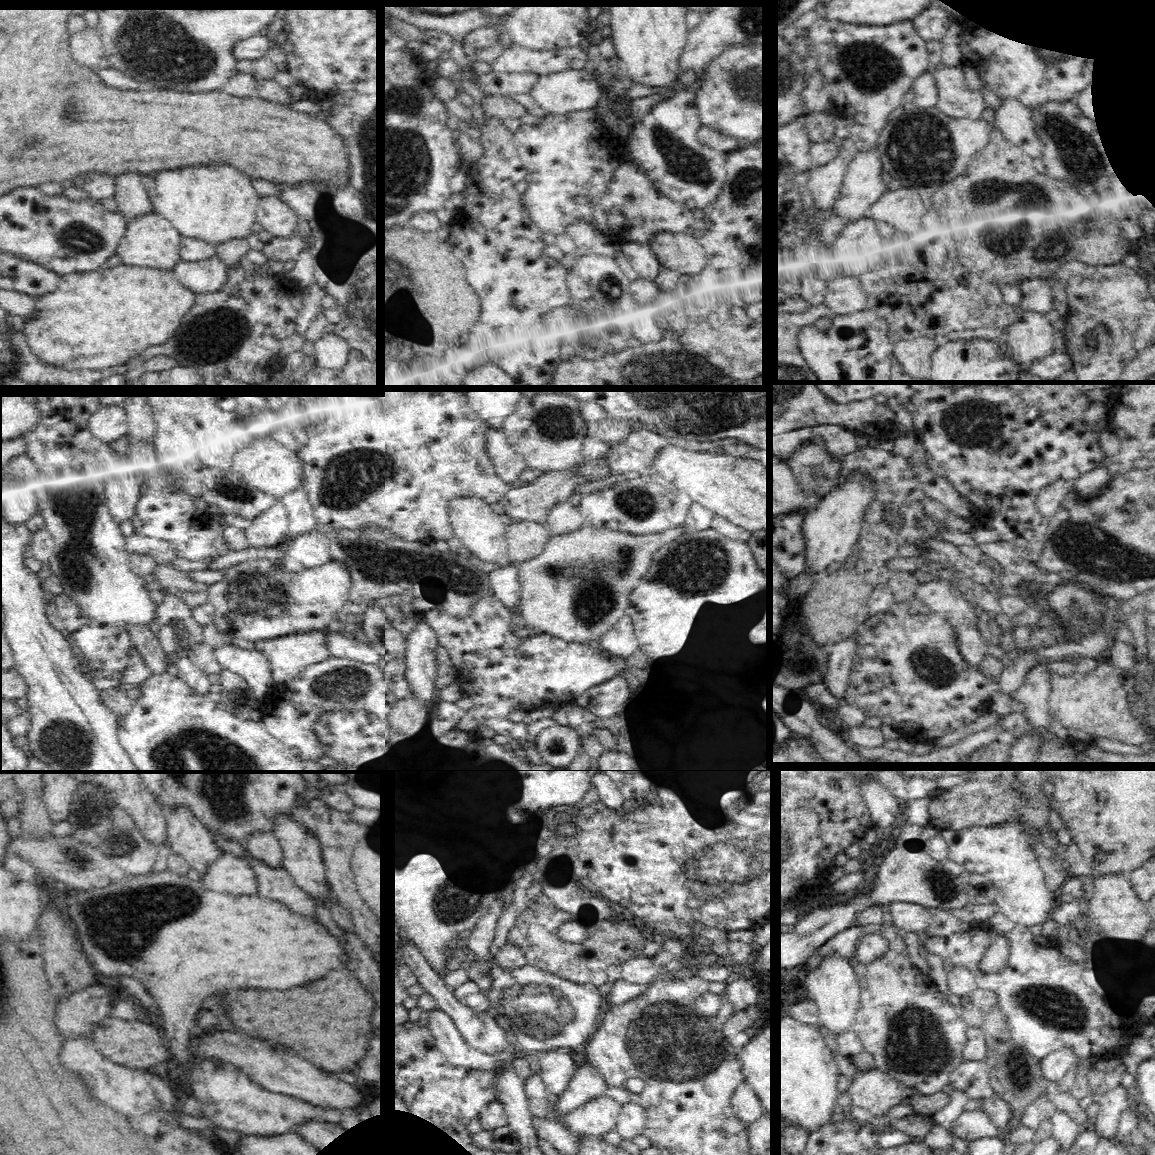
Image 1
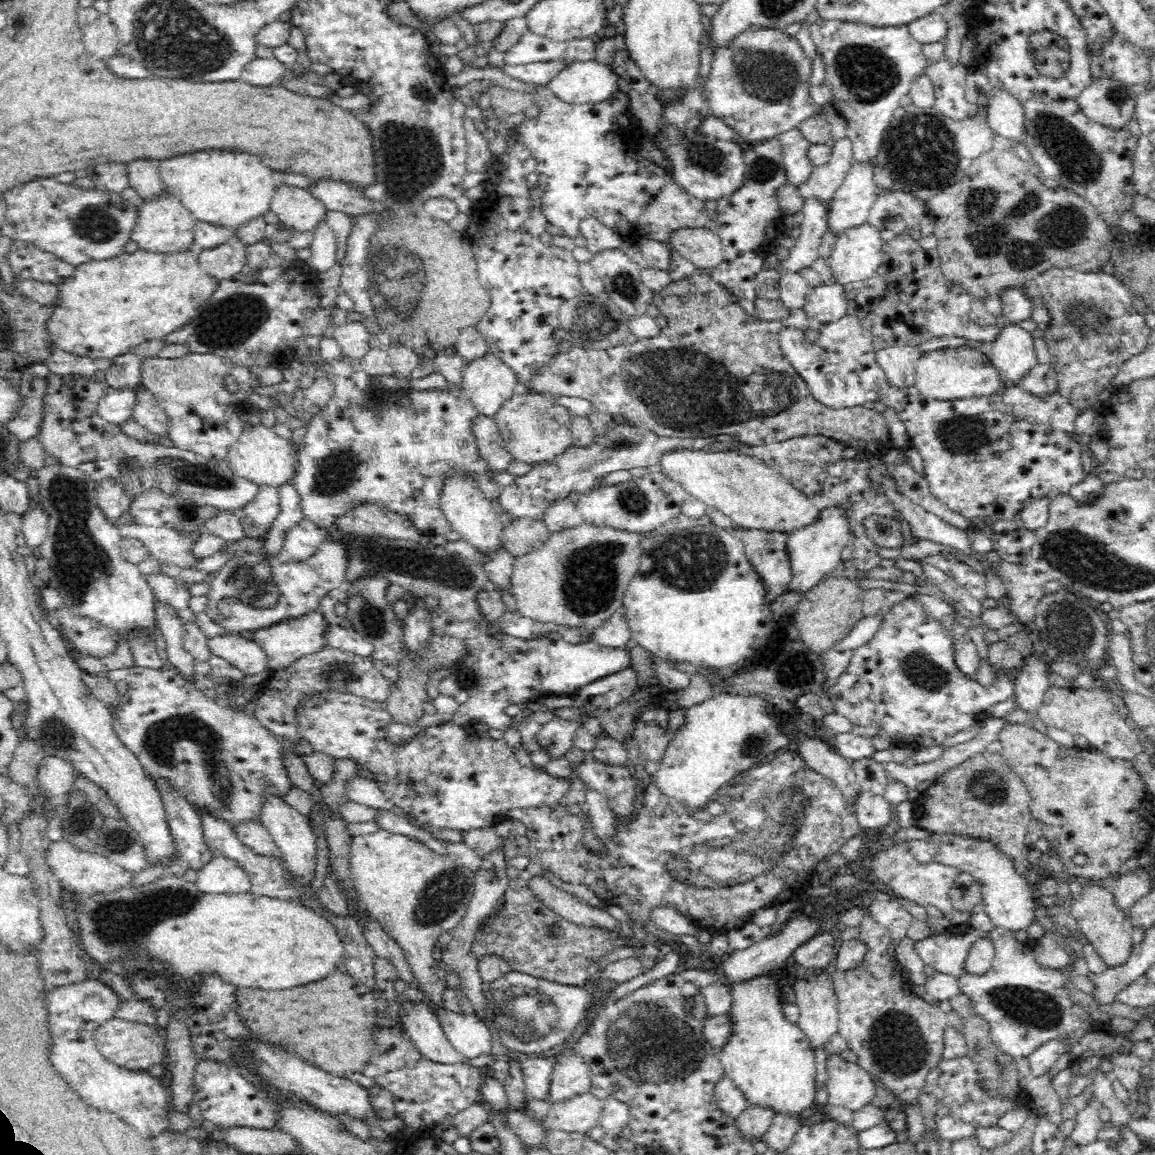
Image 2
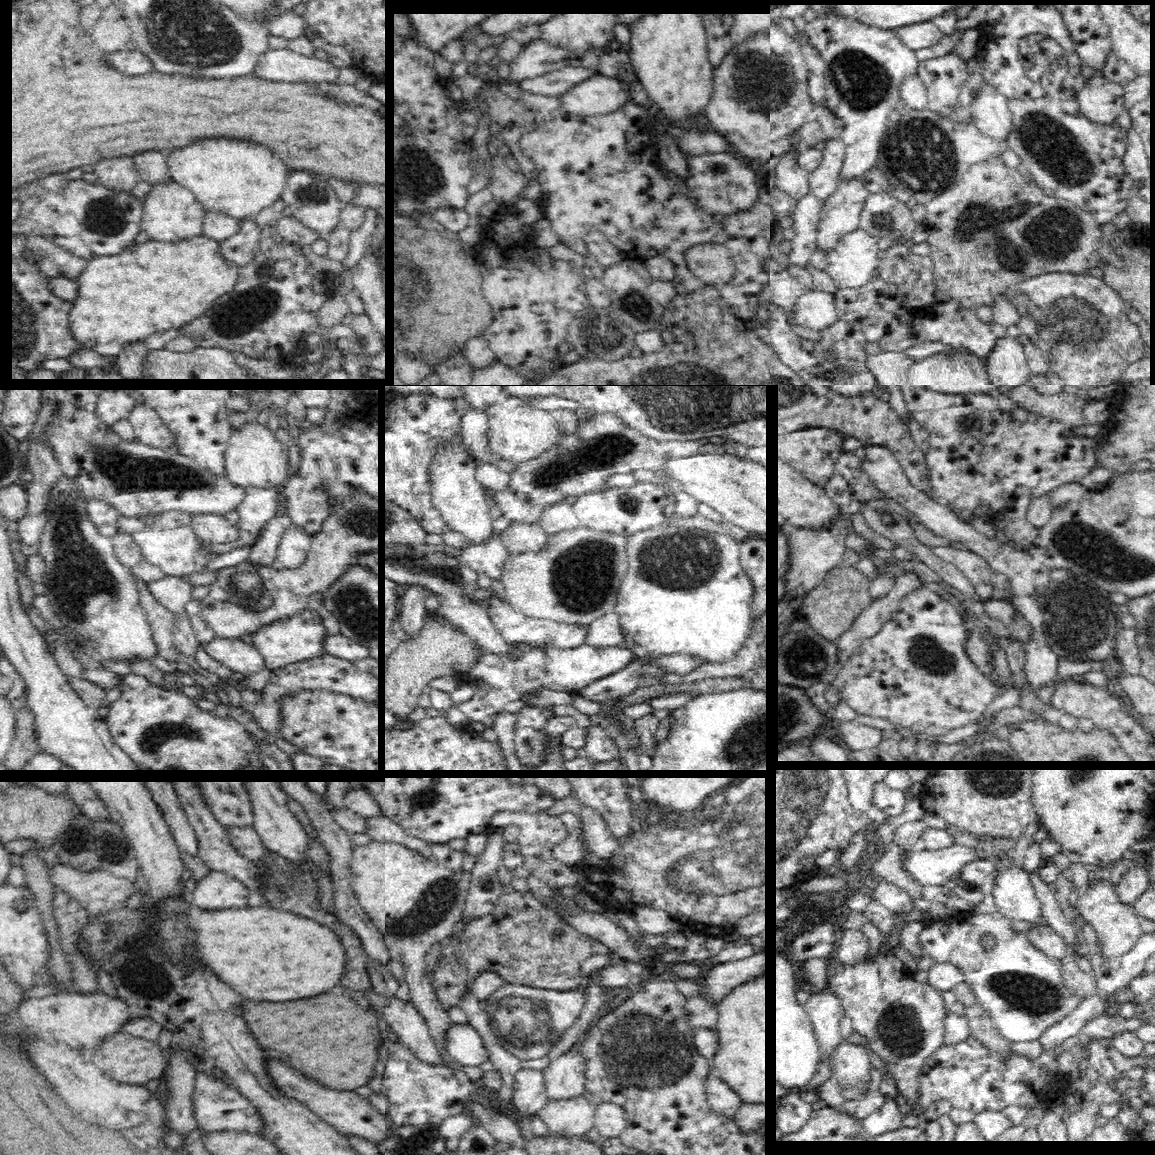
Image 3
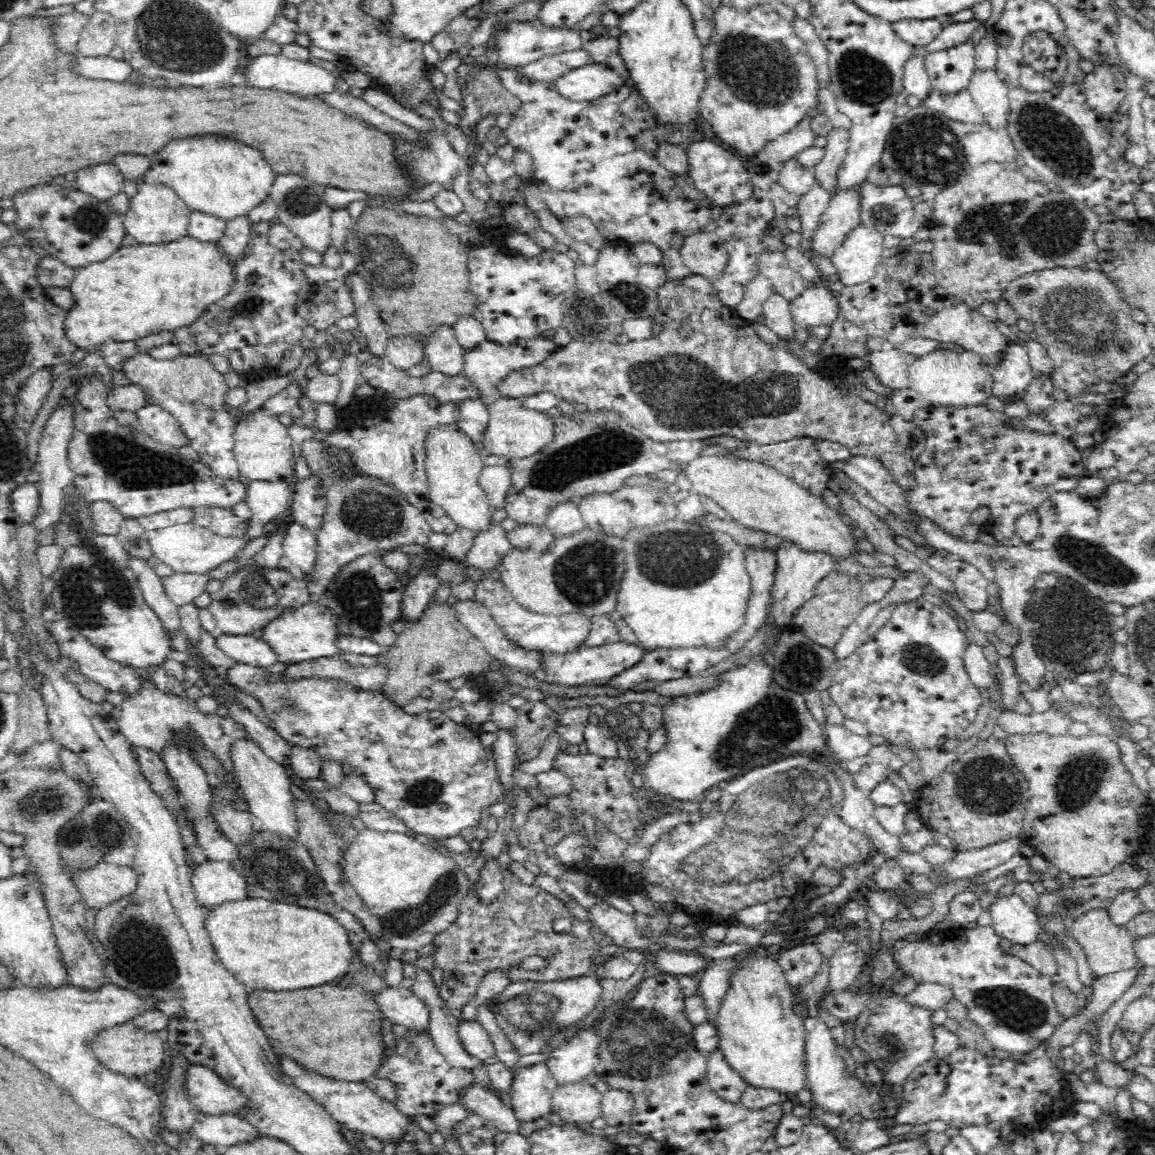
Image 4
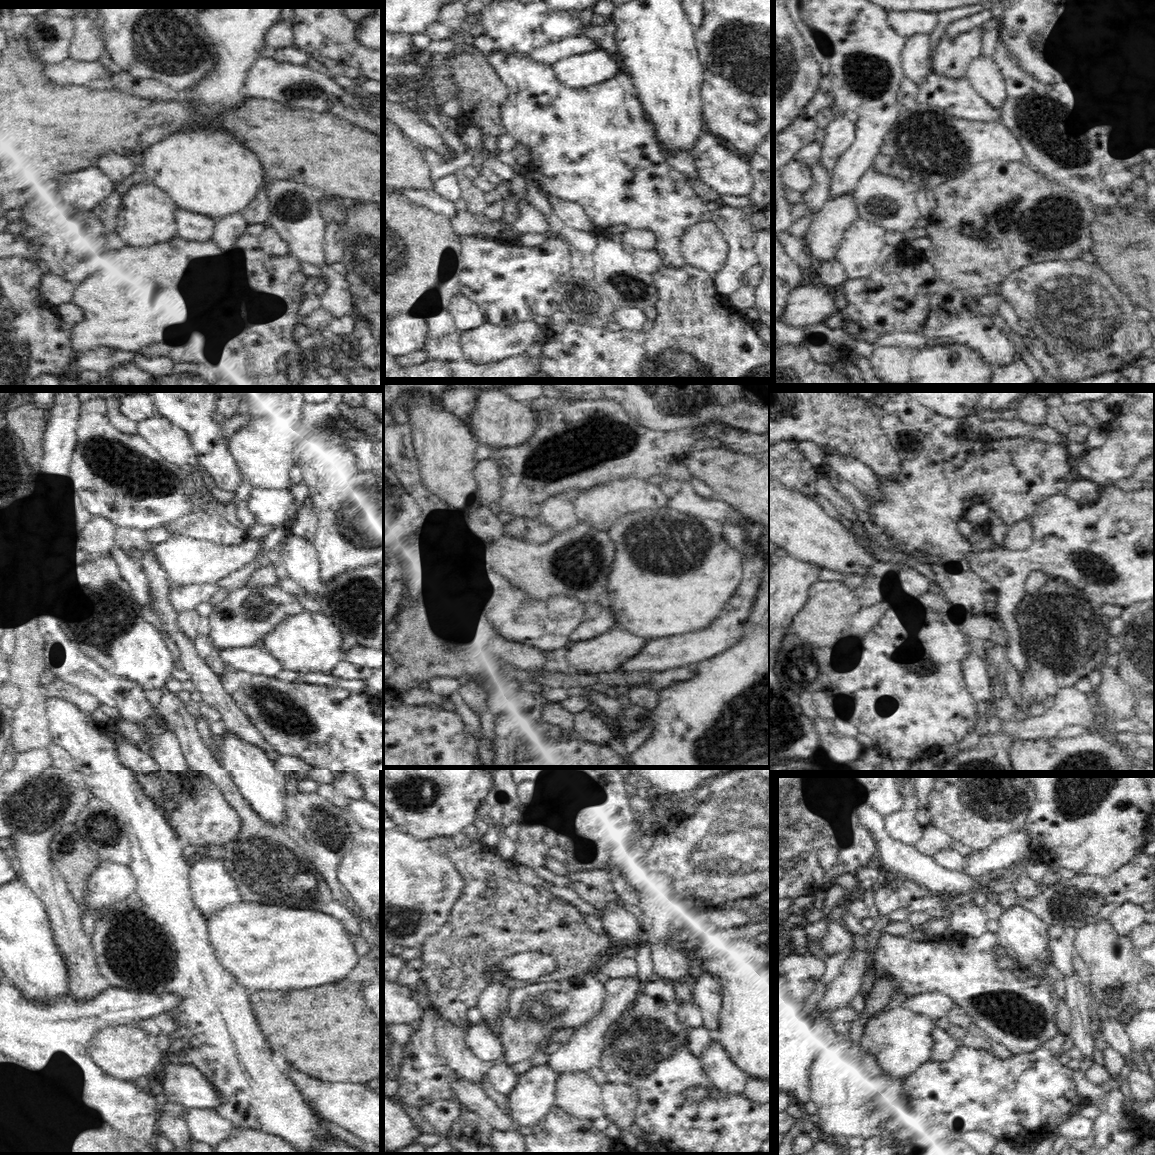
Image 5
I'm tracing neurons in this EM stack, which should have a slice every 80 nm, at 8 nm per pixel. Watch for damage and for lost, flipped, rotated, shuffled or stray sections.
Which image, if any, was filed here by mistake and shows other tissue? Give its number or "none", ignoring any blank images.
none

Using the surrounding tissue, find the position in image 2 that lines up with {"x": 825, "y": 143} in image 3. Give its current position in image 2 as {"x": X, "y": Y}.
{"x": 830, "y": 138}

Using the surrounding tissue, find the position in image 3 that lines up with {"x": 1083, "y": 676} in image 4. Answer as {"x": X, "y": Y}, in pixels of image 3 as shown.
{"x": 1090, "y": 667}

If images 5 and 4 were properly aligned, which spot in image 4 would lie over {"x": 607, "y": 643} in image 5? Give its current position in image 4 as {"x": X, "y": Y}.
{"x": 613, "y": 653}

